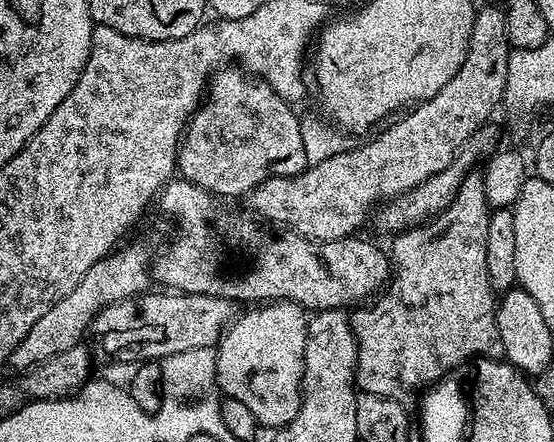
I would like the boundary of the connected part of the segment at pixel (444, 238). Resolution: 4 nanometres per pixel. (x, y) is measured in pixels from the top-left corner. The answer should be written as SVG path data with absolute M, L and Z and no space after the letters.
M471 170L464 178L454 201L439 216L399 232L391 239L394 241L388 247L388 255L392 275L384 291L375 295L365 306L355 307L349 313L350 325L358 343L354 382L362 392L405 401L410 388L422 390L437 384L469 356L498 358L503 355L504 342L496 326L496 293L490 285L486 264L488 218L491 211L492 206L486 200L483 173Z

